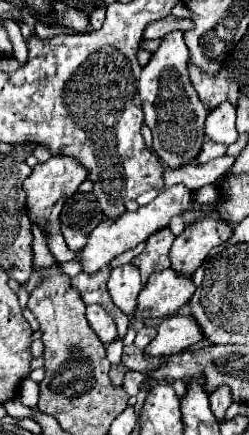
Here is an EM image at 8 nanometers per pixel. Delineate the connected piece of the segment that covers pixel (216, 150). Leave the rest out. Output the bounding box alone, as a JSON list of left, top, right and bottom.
[196,141,226,163]

